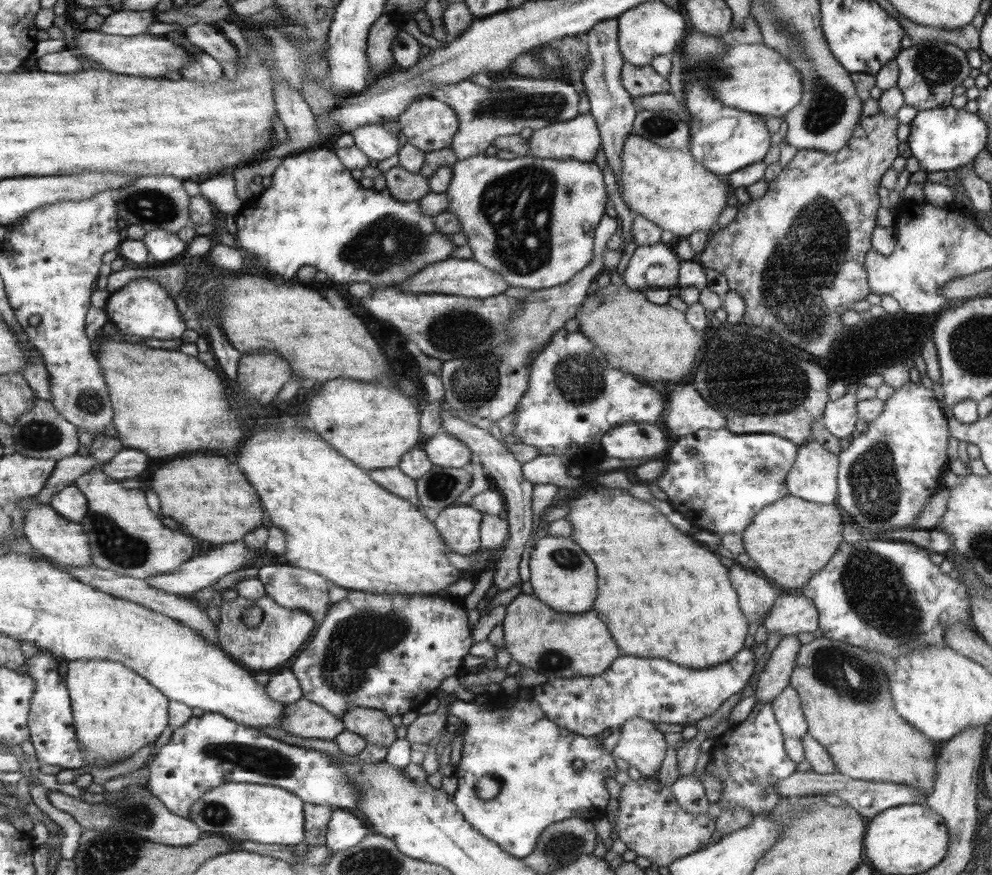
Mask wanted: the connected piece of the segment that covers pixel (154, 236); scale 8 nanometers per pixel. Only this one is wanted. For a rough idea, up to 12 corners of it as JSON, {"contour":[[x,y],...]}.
{"contour":[[166,229],[147,231],[142,240],[160,264],[187,252],[188,245]]}

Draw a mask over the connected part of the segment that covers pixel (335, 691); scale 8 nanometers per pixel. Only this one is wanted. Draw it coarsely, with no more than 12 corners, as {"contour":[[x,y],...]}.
{"contour":[[348,592],[303,697],[418,710],[474,645],[456,597]]}

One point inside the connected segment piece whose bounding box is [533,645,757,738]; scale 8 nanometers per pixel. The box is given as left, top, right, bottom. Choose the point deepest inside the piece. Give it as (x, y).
(657, 690)

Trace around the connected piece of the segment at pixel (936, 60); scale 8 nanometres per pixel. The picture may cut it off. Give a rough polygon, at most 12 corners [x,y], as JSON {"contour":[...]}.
{"contour":[[912,44],[897,87],[918,111],[950,106],[972,67],[961,47]]}

